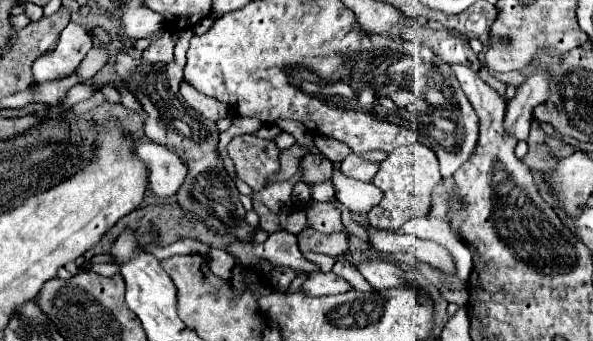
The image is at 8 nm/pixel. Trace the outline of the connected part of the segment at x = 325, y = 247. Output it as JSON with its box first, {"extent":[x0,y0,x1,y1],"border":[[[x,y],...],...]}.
{"extent":[297,225,349,257],"border":[[[305,225],[305,229],[297,235],[299,239],[299,251],[301,253],[323,253],[329,257],[337,257],[341,253],[349,251],[349,233],[347,229],[335,231],[335,233],[321,233],[311,225]]]}

